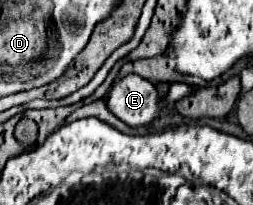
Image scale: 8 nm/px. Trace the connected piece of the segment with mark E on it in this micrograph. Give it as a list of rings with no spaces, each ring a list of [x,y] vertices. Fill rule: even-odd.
[[[128,74],[114,82],[106,106],[128,126],[150,124],[160,114],[156,86],[136,74]]]

